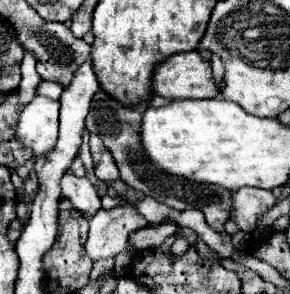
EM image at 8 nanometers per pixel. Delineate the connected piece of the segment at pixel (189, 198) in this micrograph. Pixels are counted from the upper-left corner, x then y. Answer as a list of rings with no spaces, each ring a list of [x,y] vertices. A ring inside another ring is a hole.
[[[101,90],[101,92],[97,92],[95,100],[91,102],[91,110],[89,110],[89,116],[87,116],[85,124],[87,124],[87,130],[97,134],[103,140],[103,144],[107,146],[107,150],[113,154],[113,158],[119,166],[119,172],[121,172],[121,180],[129,188],[141,190],[147,196],[155,198],[157,202],[163,202],[163,204],[167,204],[171,208],[177,208],[177,210],[197,208],[205,214],[205,220],[211,228],[215,228],[219,232],[225,232],[225,222],[231,216],[233,190],[213,186],[213,184],[191,182],[191,180],[177,178],[177,176],[169,176],[167,172],[157,168],[149,160],[149,156],[145,154],[145,150],[141,146],[141,118],[143,118],[141,108],[125,108]]]

